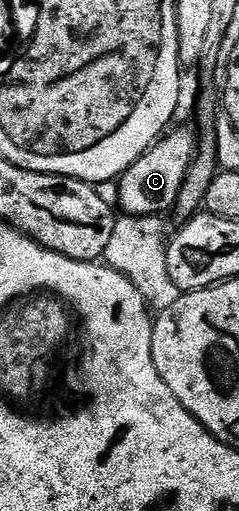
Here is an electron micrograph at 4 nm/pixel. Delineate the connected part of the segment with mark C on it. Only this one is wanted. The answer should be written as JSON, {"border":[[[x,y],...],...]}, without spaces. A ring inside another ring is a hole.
{"border":[[[192,127],[174,128],[162,136],[135,164],[121,174],[119,184],[118,208],[126,216],[151,217],[172,210],[176,204],[183,179],[186,178],[189,166],[196,157],[199,137]]]}

